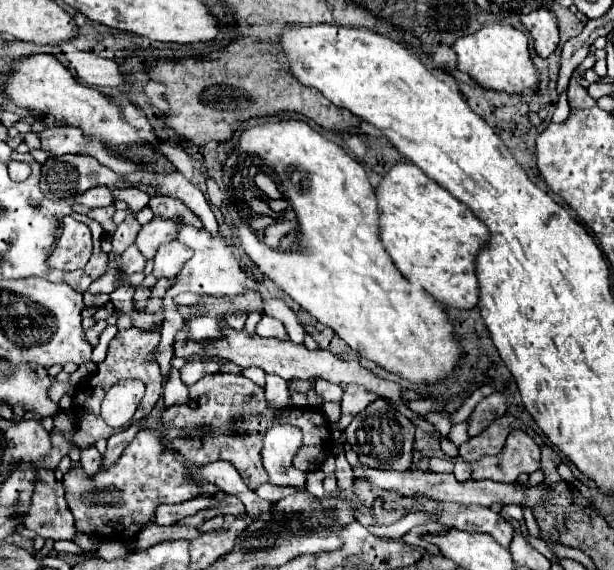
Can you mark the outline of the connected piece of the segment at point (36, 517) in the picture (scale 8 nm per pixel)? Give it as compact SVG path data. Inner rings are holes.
M41 470L41 478L35 484L35 494L33 494L33 506L29 510L29 516L23 516L23 526L37 532L45 540L75 540L75 522L73 514L65 510L65 500L63 500L63 484L59 484L53 476L51 470Z

